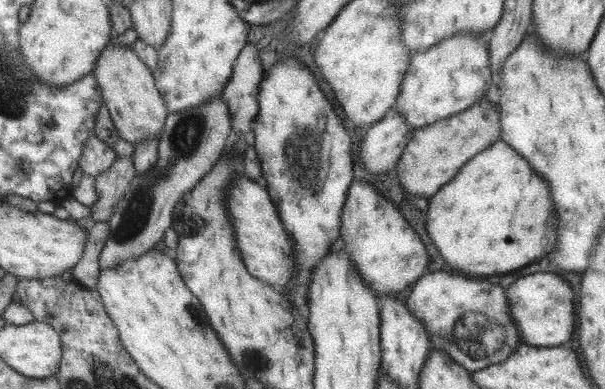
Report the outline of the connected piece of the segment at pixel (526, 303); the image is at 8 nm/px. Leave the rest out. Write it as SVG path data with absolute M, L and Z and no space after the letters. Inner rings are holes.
M536 272L518 278L506 290L511 317L516 323L522 343L550 348L568 342L574 333L574 304L572 290L561 274Z

